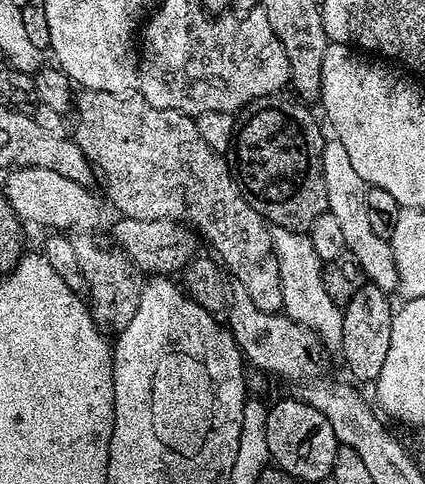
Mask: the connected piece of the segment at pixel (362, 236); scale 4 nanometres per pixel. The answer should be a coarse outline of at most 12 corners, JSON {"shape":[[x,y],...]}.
{"shape":[[325,137],[327,213],[371,285],[400,277],[392,243],[374,236],[366,196],[342,140]]}

